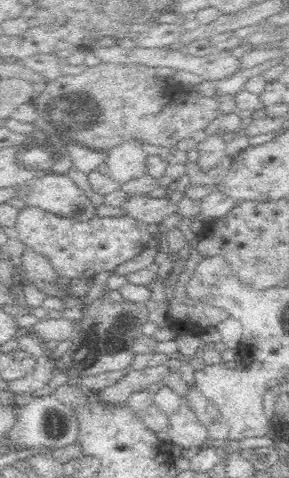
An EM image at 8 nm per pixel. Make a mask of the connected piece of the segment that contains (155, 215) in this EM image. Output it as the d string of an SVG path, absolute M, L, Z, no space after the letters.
M164 195L158 197L134 196L127 198L120 206L128 217L146 224L158 224L166 216L177 214L178 204L168 201Z

